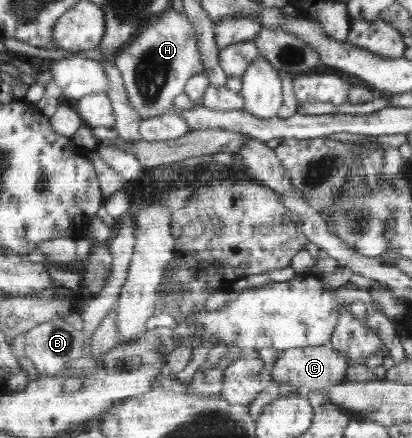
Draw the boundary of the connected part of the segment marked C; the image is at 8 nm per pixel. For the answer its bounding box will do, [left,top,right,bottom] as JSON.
[271,345,350,392]

